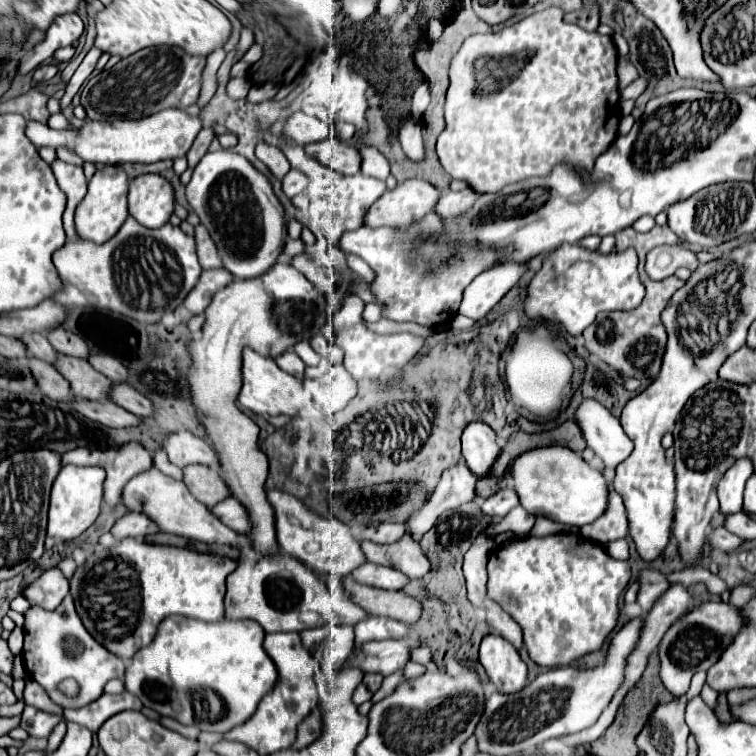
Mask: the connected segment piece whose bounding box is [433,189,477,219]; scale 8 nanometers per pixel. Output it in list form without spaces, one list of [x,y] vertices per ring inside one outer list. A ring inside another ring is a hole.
[[[465,189],[461,193],[443,193],[435,205],[435,213],[443,219],[447,217],[455,217],[455,213],[463,213],[463,209],[469,209],[475,201],[475,193],[471,193],[471,189]]]

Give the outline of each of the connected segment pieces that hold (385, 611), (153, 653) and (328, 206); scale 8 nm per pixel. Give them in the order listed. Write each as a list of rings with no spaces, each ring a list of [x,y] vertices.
[[[345,577],[343,585],[351,593],[353,601],[359,603],[359,607],[367,609],[367,613],[371,615],[389,617],[407,627],[413,627],[423,615],[423,605],[415,597],[409,597],[403,591],[383,591],[383,589],[363,587],[355,583],[351,577]]]
[[[169,617],[159,625],[155,643],[147,645],[147,649],[139,649],[139,653],[129,661],[125,687],[129,693],[137,695],[145,707],[159,715],[173,717],[183,725],[197,725],[201,731],[227,733],[255,713],[261,697],[267,695],[277,681],[277,669],[263,649],[263,637],[263,627],[251,619],[205,623],[189,617]]]
[[[259,127],[259,133],[261,133],[261,141],[265,141],[267,145],[279,147],[283,151],[283,155],[287,157],[287,161],[291,163],[291,167],[309,177],[309,181],[313,185],[309,189],[309,197],[311,197],[309,219],[311,219],[311,223],[315,227],[319,227],[323,231],[323,235],[327,237],[327,241],[333,247],[337,245],[337,241],[339,241],[343,231],[353,231],[353,229],[361,227],[363,213],[383,195],[385,181],[379,181],[379,179],[373,179],[373,177],[365,177],[363,173],[361,173],[361,177],[345,177],[345,175],[335,173],[333,169],[327,169],[325,165],[319,165],[319,161],[309,157],[305,153],[303,145],[293,141],[285,131],[281,135],[273,135],[271,127]]]

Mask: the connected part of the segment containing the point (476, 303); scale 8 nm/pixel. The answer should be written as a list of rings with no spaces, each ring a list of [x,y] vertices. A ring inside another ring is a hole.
[[[501,265],[499,269],[489,269],[489,271],[483,271],[481,275],[477,275],[469,287],[463,291],[463,301],[461,301],[461,307],[459,307],[459,315],[465,315],[465,317],[471,317],[475,321],[481,321],[501,299],[503,295],[519,281],[519,277],[525,273],[525,265]]]

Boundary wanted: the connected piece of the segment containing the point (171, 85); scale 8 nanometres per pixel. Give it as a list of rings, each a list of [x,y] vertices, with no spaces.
[[[175,45],[147,47],[131,57],[121,59],[113,69],[101,71],[91,77],[81,91],[81,105],[91,121],[117,121],[117,119],[143,119],[161,109],[189,107],[197,103],[201,93],[201,75],[205,57],[185,53]]]

